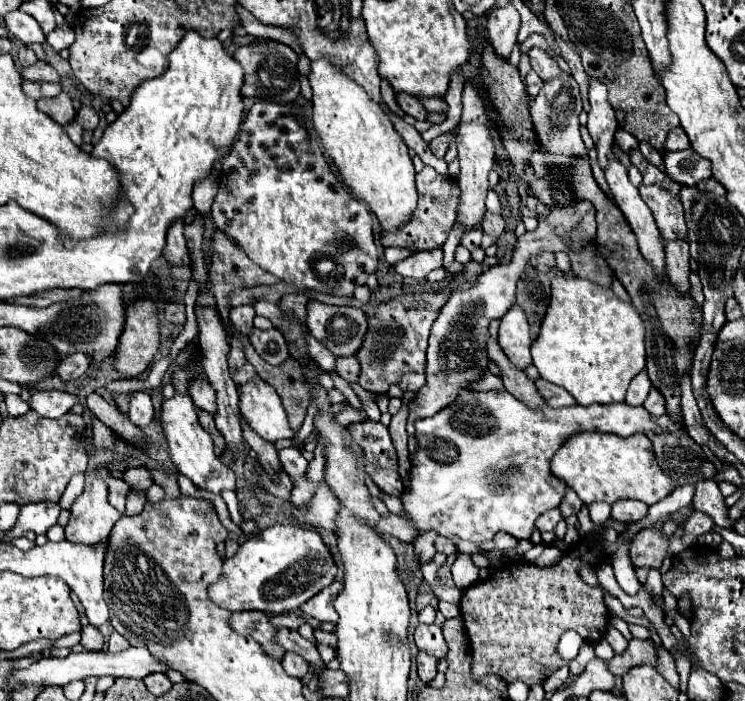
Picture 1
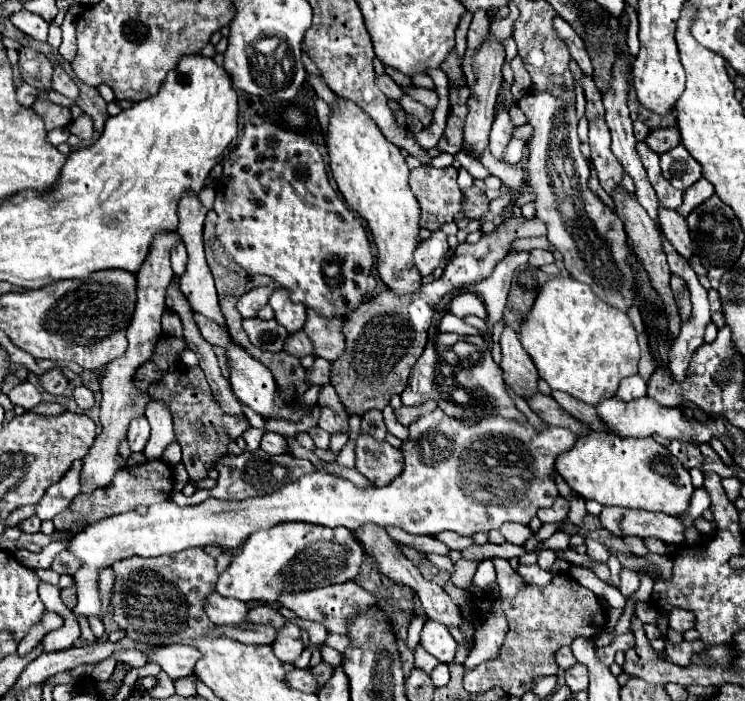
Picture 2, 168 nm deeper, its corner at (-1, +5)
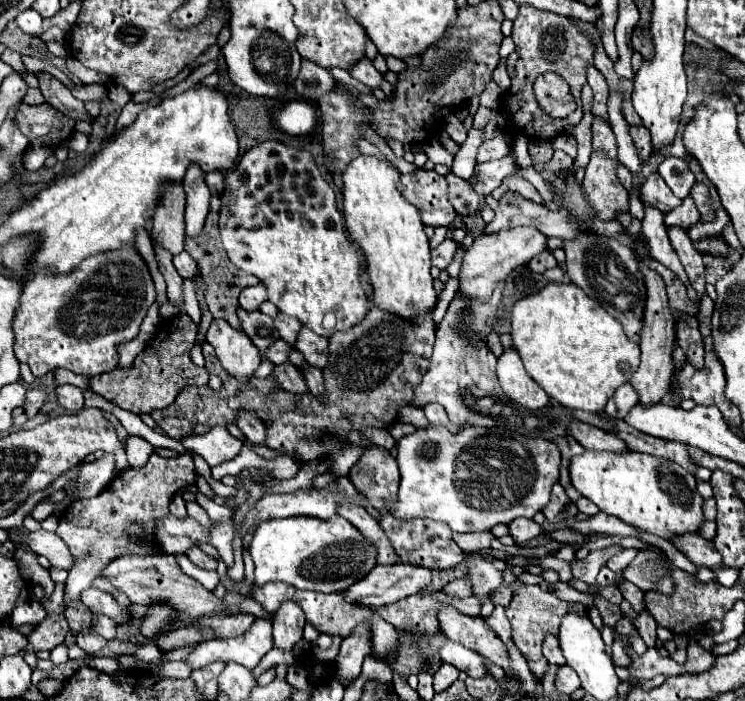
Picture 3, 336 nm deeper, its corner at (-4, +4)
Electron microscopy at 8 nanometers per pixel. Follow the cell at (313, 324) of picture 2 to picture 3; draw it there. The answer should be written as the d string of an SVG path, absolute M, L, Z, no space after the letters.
M303 327L299 331L297 341L295 341L295 349L305 355L305 359L307 359L309 365L319 367L319 369L327 367L327 361L329 361L329 353L327 353L329 339L327 337L315 335L311 329Z

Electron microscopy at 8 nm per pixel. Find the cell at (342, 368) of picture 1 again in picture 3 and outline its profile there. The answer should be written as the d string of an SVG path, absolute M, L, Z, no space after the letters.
M283 363L283 365L275 365L273 369L273 375L277 379L277 383L281 385L281 389L289 391L289 393L295 393L295 395L303 395L307 389L307 383L303 381L303 371L293 365L293 363Z

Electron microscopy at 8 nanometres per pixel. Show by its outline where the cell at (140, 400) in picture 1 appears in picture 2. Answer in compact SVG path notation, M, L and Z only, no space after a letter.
M142 416L142 418L134 418L128 426L128 434L126 434L126 440L128 440L128 446L132 452L142 452L146 442L148 442L148 436L150 436L150 424L148 420Z

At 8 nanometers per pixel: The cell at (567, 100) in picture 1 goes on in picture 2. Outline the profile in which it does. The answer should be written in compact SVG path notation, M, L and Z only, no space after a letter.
M550 92L540 96L526 94L518 100L518 106L534 128L534 136L528 142L528 180L536 194L536 216L548 226L548 240L564 256L564 266L574 280L588 284L608 306L628 312L636 292L636 268L630 266L632 252L618 216L588 188L590 166L580 152L576 110Z

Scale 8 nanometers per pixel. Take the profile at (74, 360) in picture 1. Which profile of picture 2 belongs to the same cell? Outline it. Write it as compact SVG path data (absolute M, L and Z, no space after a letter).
M52 368L52 370L48 370L48 372L44 372L40 376L40 386L42 386L44 392L54 394L54 396L60 396L66 390L68 380L62 376L62 372L58 368Z

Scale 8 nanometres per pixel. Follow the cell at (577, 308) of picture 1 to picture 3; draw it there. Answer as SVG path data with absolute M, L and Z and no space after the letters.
M547 283L539 293L517 301L511 311L511 337L527 373L545 389L549 397L569 409L591 413L603 411L615 389L627 383L639 367L639 345L625 335L615 317L611 317L597 301L591 301L591 297L587 297L583 289L573 283Z

